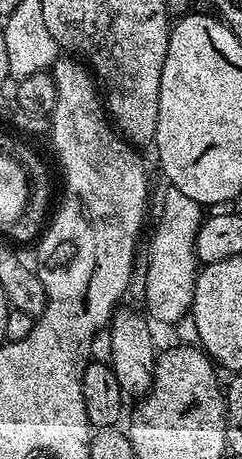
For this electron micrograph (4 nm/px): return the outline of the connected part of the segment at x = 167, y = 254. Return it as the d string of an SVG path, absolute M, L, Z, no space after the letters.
M165 189L164 203L160 206L160 223L152 234L150 258L146 260L146 302L149 319L162 324L177 325L192 308L193 290L198 273L196 237L202 221L202 207L182 192Z

